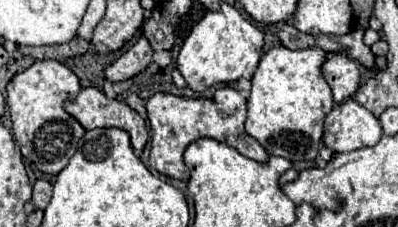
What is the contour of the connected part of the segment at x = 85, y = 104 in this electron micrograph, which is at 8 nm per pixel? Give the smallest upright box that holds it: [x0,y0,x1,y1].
[64,88,148,152]

